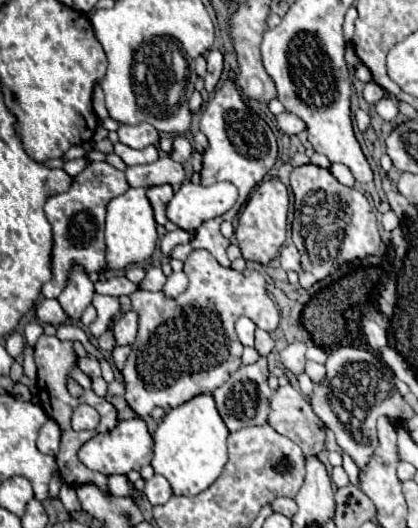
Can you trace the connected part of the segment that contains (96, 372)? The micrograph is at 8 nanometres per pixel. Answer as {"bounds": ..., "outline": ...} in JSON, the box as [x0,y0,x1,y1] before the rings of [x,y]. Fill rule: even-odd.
{"bounds":[76,357,100,377],"outline":[[[80,357],[76,363],[88,377],[100,377],[100,363],[96,357]]]}

